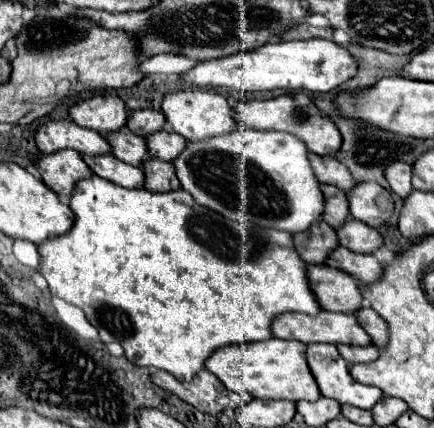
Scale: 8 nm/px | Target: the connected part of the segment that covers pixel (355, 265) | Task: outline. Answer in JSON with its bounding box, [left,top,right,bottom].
[327,246,385,284]

